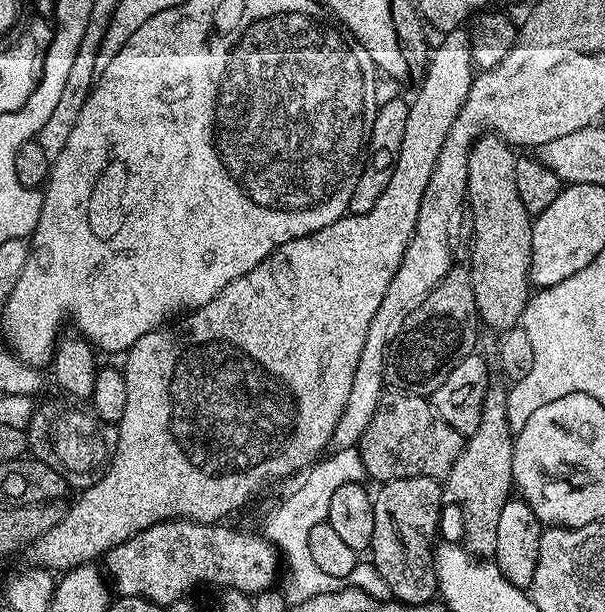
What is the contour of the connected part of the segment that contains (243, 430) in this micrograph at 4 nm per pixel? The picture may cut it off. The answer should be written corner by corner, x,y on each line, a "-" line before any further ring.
466,29
446,31
439,42
439,47
431,54
427,62
427,75
423,78
423,87
409,102
409,116
405,120
405,140
401,140
401,152
397,156
397,164
393,168
393,176
389,180
389,188
381,192
377,204
369,208
364,214
348,213
338,218
333,224
325,224
317,232
309,236
301,236
281,244
268,256
264,262
257,264
245,276
225,284
209,304
192,310
172,321
170,324
158,326
153,332
141,336
137,344
133,344
126,351
127,387
129,400
125,404
125,416
117,423
119,439
113,442
114,453
110,455
105,469
98,475
99,482
95,482
75,502
72,510
64,513
63,519
45,536
31,543
25,550
25,556
35,568
42,568
52,572
66,572
74,566
85,566
102,559
110,550
117,548
117,544
125,544
133,536
137,536
145,528
158,522
168,520
194,520
208,524
219,524
230,516
234,510
239,510
266,482
275,482
278,478
287,478
290,474
298,475
306,471
316,460
324,457
325,451
332,445
335,429
345,412
345,404
349,400
349,392
353,388
353,376
357,372
357,364
361,360
361,348
365,348
365,336
369,332
369,324
373,316
377,316
377,308
381,308
381,300
403,262
407,251
407,242
413,236
417,216
421,212
421,200
425,196
425,188
429,184
429,176
433,176
433,168
437,156
441,152
441,144
445,144
445,136
449,136
449,128
453,120
461,112
465,104
465,96
469,96
469,88
473,84
477,73
471,61
471,34

